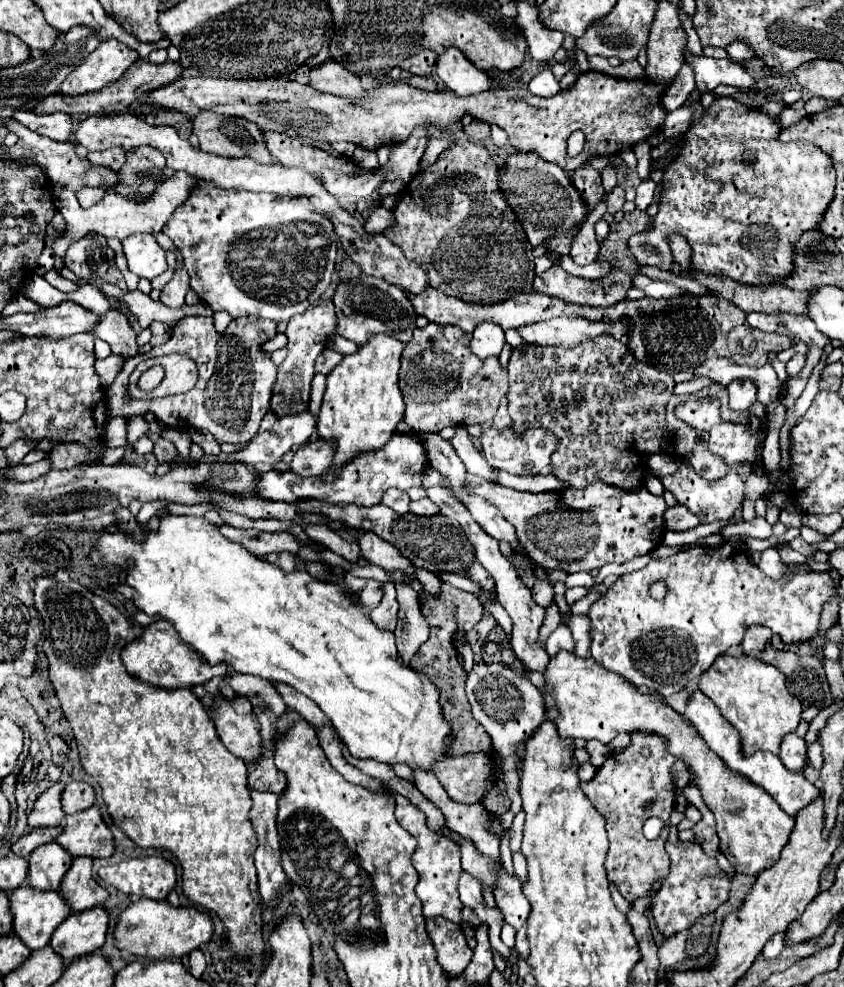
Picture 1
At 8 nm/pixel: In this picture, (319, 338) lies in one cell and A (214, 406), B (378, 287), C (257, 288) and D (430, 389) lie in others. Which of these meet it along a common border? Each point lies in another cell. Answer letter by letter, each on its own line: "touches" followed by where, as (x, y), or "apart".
A: touches (273, 388)
B: touches (335, 315)
C: touches (303, 311)
D: apart

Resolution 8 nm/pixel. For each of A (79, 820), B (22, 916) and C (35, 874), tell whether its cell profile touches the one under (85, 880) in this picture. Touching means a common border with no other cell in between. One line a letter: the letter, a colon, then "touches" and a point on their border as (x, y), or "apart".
A: touches (84, 857)
B: touches (64, 901)
C: touches (65, 873)

